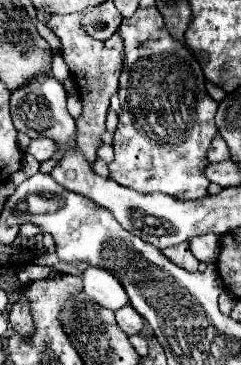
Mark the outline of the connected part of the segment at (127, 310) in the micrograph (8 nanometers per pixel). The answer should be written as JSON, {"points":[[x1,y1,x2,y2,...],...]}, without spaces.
{"points":[[125,304,123,308,115,310,115,318,125,334,139,334,143,328,143,318,133,310,131,304]]}

